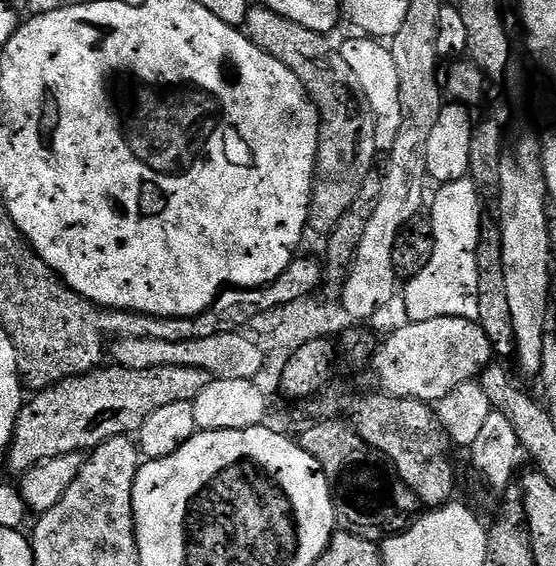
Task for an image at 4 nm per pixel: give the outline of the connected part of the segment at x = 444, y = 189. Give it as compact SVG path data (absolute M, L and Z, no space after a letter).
M464 177L459 180L444 182L440 184L433 194L429 203L431 215L429 222L432 227L432 253L431 260L419 271L418 275L406 282L405 309L406 318L409 321L426 322L437 318L465 318L468 321L476 321L479 313L478 295L478 267L477 267L477 243L483 224L481 217L481 203L478 199L481 195L478 186L472 178Z

